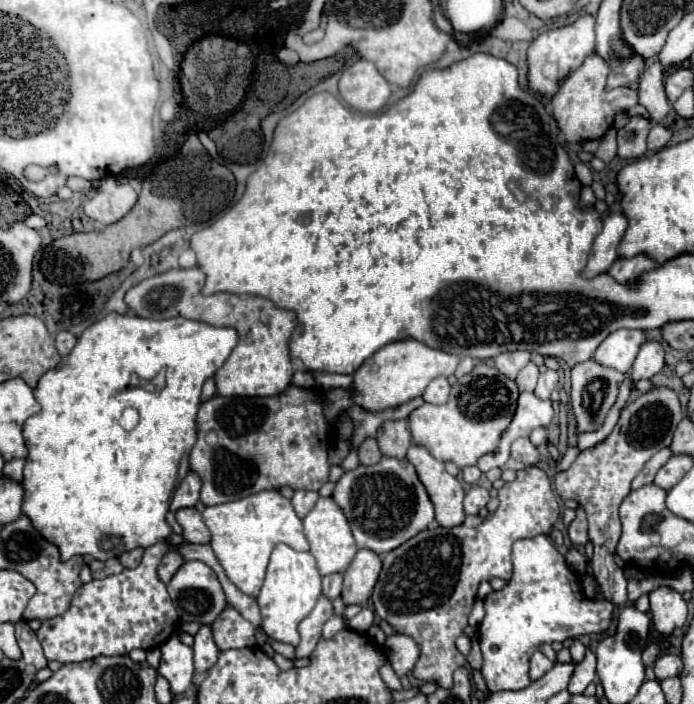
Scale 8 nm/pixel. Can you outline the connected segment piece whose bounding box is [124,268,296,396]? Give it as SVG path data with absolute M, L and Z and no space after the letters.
M190 268L190 270L168 270L164 274L156 274L152 278L142 280L138 286L130 288L126 294L126 304L142 318L190 318L190 320L200 320L212 326L232 326L238 330L240 342L224 362L224 366L214 374L218 394L222 396L274 396L280 394L290 382L292 382L292 358L290 358L290 336L296 326L296 314L292 310L278 308L272 300L262 298L262 296L250 296L250 298L240 298L236 294L212 294L212 296L202 296L202 286L204 286L204 272L200 268Z

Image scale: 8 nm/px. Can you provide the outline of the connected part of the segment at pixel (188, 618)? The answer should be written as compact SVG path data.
M188 560L180 566L180 570L174 574L174 578L168 584L168 594L170 594L174 608L182 622L212 624L220 616L220 612L226 608L224 592L222 592L222 586L220 586L216 574L212 576L212 568L200 560Z

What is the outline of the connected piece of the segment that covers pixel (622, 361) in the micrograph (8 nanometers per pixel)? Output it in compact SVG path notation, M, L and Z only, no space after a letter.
M622 328L620 332L612 332L594 352L594 360L616 368L620 372L628 372L638 356L638 350L642 342L646 340L642 330L626 330Z

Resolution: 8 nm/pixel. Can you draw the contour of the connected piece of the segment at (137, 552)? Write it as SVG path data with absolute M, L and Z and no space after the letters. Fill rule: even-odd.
M134 548L130 552L124 552L120 556L120 562L124 568L136 568L136 564L140 564L140 560L142 560L142 554L144 554L142 548Z

